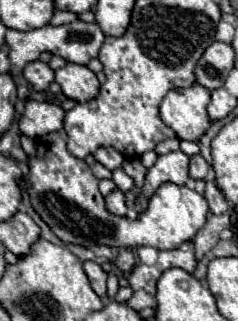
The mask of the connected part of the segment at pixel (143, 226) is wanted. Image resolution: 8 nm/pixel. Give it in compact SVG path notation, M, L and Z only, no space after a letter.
M65 130L45 134L35 140L37 158L29 162L29 178L25 188L29 188L31 204L39 216L49 224L49 228L63 240L71 244L81 244L91 248L95 242L107 246L153 246L157 250L173 250L183 242L191 242L195 234L205 226L209 206L207 200L187 186L163 184L151 198L149 206L137 220L127 220L113 216L105 210L105 200L97 188L97 178L85 160L75 158L67 150Z

